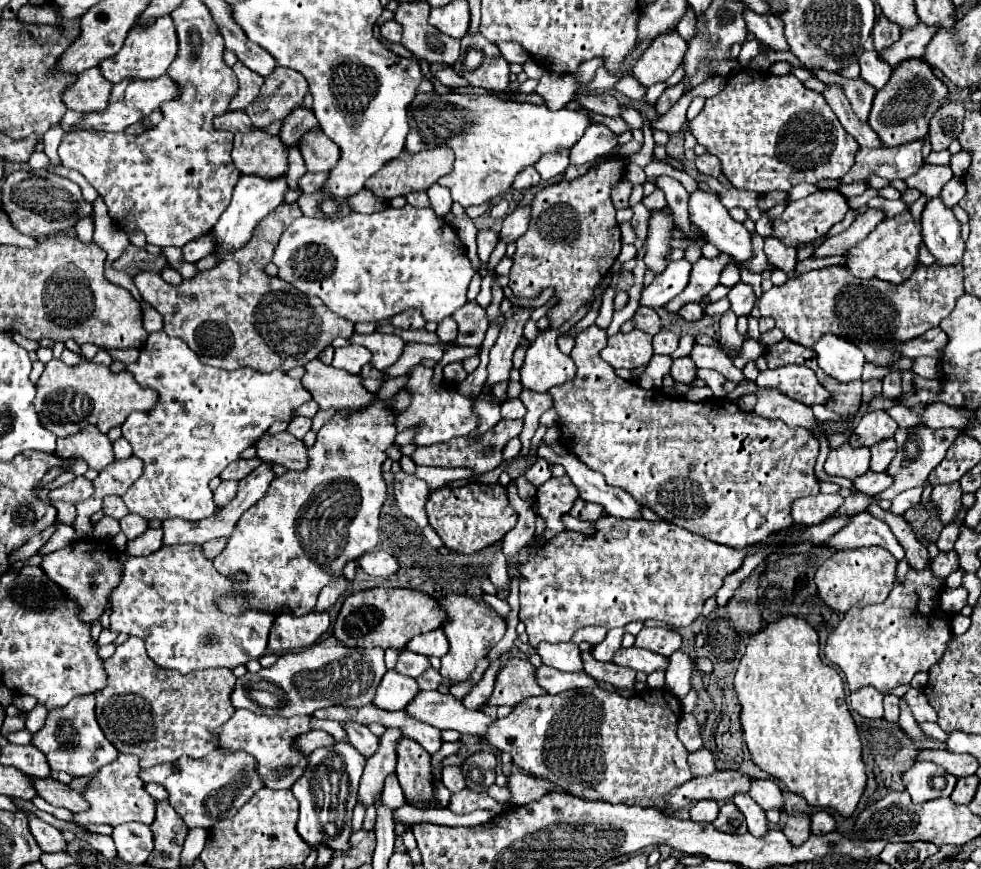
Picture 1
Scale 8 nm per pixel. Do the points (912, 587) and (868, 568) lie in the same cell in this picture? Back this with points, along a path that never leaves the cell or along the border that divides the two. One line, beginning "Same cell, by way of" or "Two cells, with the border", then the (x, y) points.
Two cells, with the border (842, 615), (854, 607), (864, 608), (868, 605), (883, 603), (894, 588), (896, 581)

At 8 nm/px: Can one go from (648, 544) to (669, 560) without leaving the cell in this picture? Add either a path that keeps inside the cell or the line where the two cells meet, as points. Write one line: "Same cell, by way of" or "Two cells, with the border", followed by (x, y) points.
Same cell, by way of (659, 551)

